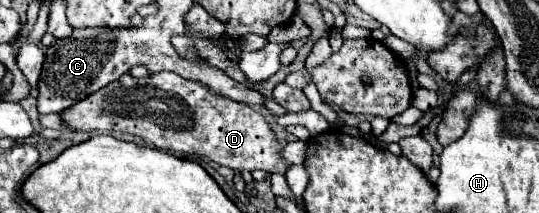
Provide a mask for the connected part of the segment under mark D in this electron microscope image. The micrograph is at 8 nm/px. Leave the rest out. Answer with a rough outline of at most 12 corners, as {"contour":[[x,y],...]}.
{"contour":[[165,70],[65,110],[235,172],[285,174],[255,108]]}

